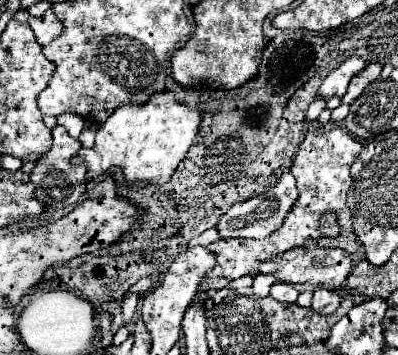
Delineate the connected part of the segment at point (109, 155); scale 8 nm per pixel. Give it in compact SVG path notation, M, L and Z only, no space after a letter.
M161 92L161 94L153 96L147 104L125 104L125 106L117 108L105 120L105 124L101 124L101 128L97 130L95 146L93 148L81 148L79 154L73 156L73 162L75 164L79 164L79 162L87 164L87 178L97 178L97 176L105 174L109 168L121 168L127 184L139 184L139 186L165 184L171 180L179 162L185 158L187 150L191 148L191 144L197 136L199 122L201 122L199 110L179 104L171 92Z

